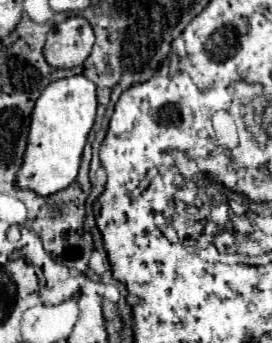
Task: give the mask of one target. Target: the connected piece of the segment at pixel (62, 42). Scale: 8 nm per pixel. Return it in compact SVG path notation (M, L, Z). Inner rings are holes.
M71 16L59 22L45 40L43 56L53 68L73 68L85 62L91 54L95 34L91 24L81 16Z

